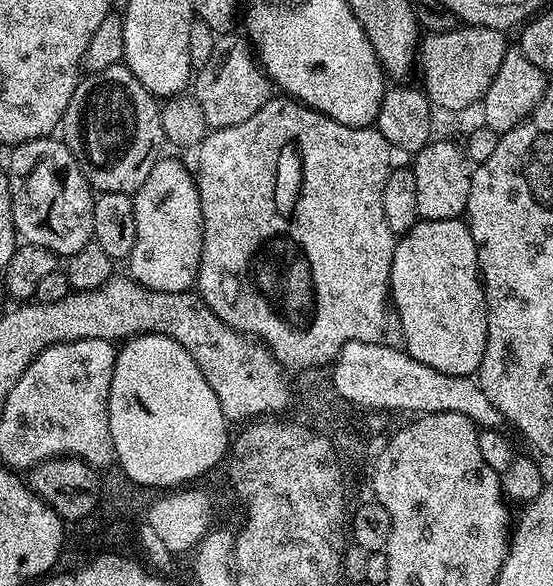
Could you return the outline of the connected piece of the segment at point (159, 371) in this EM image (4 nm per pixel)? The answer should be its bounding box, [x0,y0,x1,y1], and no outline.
[109,335,229,489]

